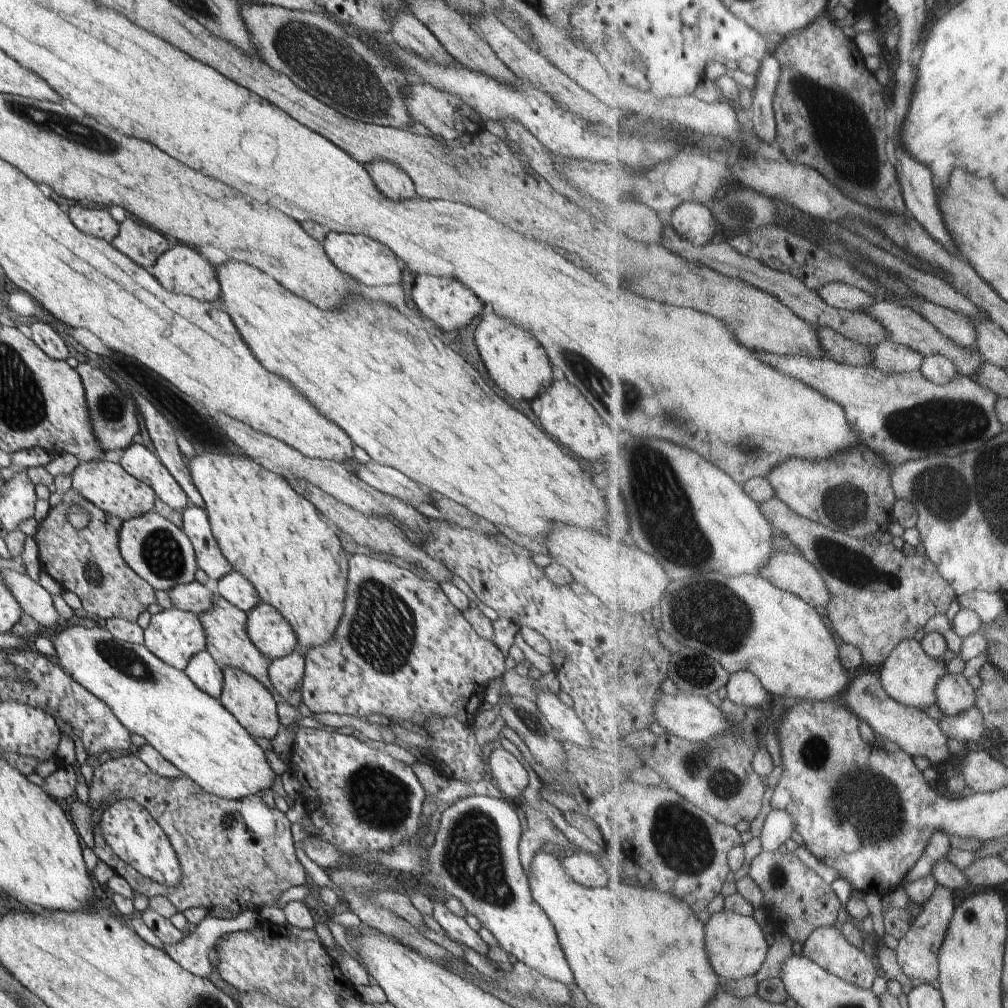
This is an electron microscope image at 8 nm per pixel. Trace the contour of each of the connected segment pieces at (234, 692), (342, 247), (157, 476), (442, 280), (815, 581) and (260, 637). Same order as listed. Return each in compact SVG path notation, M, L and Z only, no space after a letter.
M222 666L222 672L224 684L219 698L222 706L250 733L250 736L273 740L281 725L275 694L271 693L252 675L248 676L246 672L242 672L236 667Z
M329 231L321 242L330 262L352 276L361 286L373 291L377 286L390 286L402 282L402 270L398 266L396 255L381 242L366 235L346 234Z
M130 444L123 450L120 466L143 484L148 484L154 490L157 499L168 504L176 511L184 511L190 504L188 496L180 484L168 472L166 466L142 444Z
M417 274L412 288L412 298L423 318L432 320L434 326L442 331L454 332L465 328L476 316L483 313L483 302L480 298L470 288L452 278Z
M777 551L768 568L762 568L761 576L784 590L802 596L810 604L826 607L834 602L834 592L822 570L803 554Z
M260 602L247 614L246 634L270 661L292 654L298 648L296 632L272 604Z

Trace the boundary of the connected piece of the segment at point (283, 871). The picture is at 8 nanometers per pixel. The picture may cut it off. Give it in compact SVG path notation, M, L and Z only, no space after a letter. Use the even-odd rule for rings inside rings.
M134 754L121 756L119 759L105 757L98 760L94 764L94 776L87 786L89 788L89 804L93 810L103 806L104 800L109 804L116 802L116 800L122 800L122 798L136 800L160 824L164 834L168 836L176 856L178 856L182 872L180 884L176 884L176 886L158 884L152 879L145 879L132 866L118 858L112 852L112 848L106 844L106 840L102 838L102 832L96 825L93 831L95 840L93 851L99 860L103 860L115 870L116 875L128 882L135 894L145 894L148 898L158 894L165 896L181 913L189 908L194 908L194 906L200 906L200 908L207 909L208 916L222 918L222 916L214 916L213 911L217 907L224 907L229 915L228 918L232 918L244 910L259 913L265 905L274 905L274 902L280 900L280 896L284 896L284 892L288 892L288 889L306 884L307 871L296 856L290 831L291 823L286 817L286 812L280 812L278 807L269 808L261 795L245 796L240 800L221 799L219 796L204 792L196 782L190 780L186 775L180 776L176 780L158 776L140 760L139 756L134 756Z

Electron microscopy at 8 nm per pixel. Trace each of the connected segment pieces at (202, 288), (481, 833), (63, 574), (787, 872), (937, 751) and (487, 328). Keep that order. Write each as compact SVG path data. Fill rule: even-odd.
M178 244L161 254L152 268L152 276L169 292L188 295L196 300L214 302L220 298L220 284L214 274L215 266L206 257L190 250L189 245Z
M472 794L466 798L462 798L462 800L458 800L456 804L442 807L438 817L438 826L439 828L434 831L431 847L430 850L428 850L428 856L426 856L428 872L426 872L426 876L421 880L421 886L424 890L427 891L430 896L433 895L434 897L440 897L440 900L443 901L446 901L449 897L460 900L462 906L465 906L467 914L476 916L476 918L481 922L481 926L486 928L486 930L491 932L492 936L496 938L499 942L499 946L506 950L506 952L516 956L517 960L524 963L528 968L538 971L541 975L557 980L559 983L565 984L566 986L575 982L575 978L573 977L565 954L560 946L556 931L554 930L548 915L544 912L544 909L541 909L540 905L533 899L530 880L528 879L528 876L524 874L524 870L522 870L520 864L519 841L521 833L524 830L523 818L521 815L518 812L515 812L514 808L508 804L505 798L490 798L490 796L477 796Z
M71 488L64 492L62 502L66 506L79 503L90 512L90 524L80 530L74 526L56 526L58 516L56 508L50 508L50 518L44 518L38 524L38 532L34 536L39 548L39 562L45 570L64 590L70 590L80 598L82 606L88 614L108 620L112 617L136 623L142 612L146 612L150 604L156 603L156 592L143 578L140 578L126 564L118 544L119 530L123 521L116 516L100 510L96 504L86 500Z
M764 850L751 864L749 873L762 886L765 894L764 909L774 922L788 923L786 932L795 942L804 945L811 938L812 933L822 927L831 927L838 924L838 918L843 914L844 902L836 894L834 886L828 884L814 868L810 868L798 854Z
M876 674L855 675L852 684L840 700L866 721L875 730L878 737L897 743L901 749L914 757L927 757L932 761L934 767L941 766L948 758L955 756L950 751L950 736L942 728L940 722L932 716L928 716L924 710L892 698L886 690L881 676L876 676Z
M494 313L486 316L482 314L482 320L474 334L478 354L490 378L500 390L506 392L506 395L516 400L531 402L552 385L552 364L546 355L546 350L528 330Z

